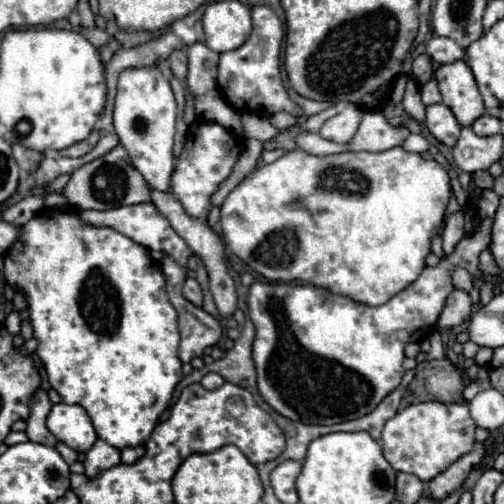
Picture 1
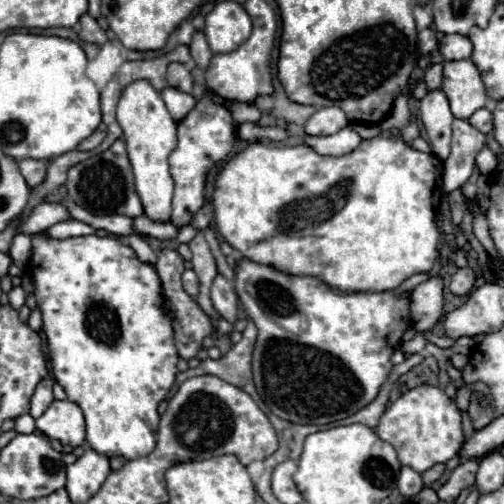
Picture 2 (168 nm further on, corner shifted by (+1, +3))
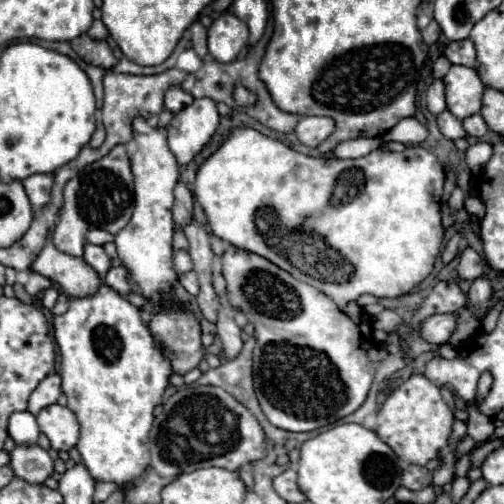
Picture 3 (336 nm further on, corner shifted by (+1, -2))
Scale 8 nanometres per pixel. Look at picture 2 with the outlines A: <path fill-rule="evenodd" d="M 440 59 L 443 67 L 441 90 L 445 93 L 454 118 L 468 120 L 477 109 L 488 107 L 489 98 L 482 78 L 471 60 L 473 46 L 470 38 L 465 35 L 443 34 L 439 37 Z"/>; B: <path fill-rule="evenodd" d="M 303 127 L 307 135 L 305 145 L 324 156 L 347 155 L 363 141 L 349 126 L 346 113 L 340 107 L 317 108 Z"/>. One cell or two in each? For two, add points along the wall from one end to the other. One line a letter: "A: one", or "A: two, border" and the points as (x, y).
A: two, border (470, 58), (445, 60), (443, 62)
B: two, border (348, 126), (343, 126), (332, 134), (307, 136)

